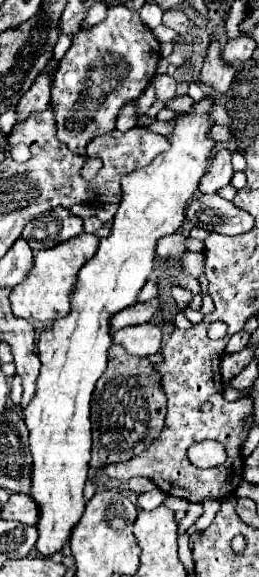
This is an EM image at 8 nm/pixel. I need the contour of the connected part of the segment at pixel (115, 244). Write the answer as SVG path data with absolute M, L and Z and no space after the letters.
M205 98L199 104L193 104L191 114L183 114L173 128L173 134L169 136L171 148L163 154L159 154L149 166L137 168L131 174L123 176L121 188L123 198L119 204L119 210L113 218L111 234L107 238L101 238L97 254L83 264L79 270L79 278L75 284L75 290L71 292L71 312L55 320L51 330L43 330L37 342L37 356L41 360L41 374L37 378L37 392L31 400L31 404L25 408L25 424L29 428L29 450L33 456L33 474L31 474L31 498L39 504L39 540L37 550L43 556L49 556L53 552L59 552L67 536L71 534L73 526L79 522L85 502L83 502L83 486L87 480L89 470L89 454L91 454L91 422L89 422L89 404L91 394L95 388L95 382L103 376L107 368L107 354L111 348L111 318L133 306L137 302L137 296L141 288L145 286L149 274L153 272L153 260L155 260L155 246L161 236L173 234L179 230L179 226L185 220L185 204L193 198L193 194L199 188L201 176L207 172L207 160L215 152L215 142L207 138L209 126L213 124L207 118L207 110L211 106L211 100Z

